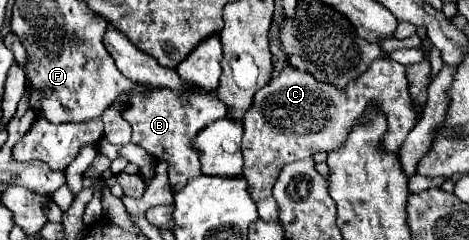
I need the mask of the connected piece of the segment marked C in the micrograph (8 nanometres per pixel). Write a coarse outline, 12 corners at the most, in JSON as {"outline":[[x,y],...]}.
{"outline":[[405,65],[343,89],[287,67],[243,117],[243,175],[263,221],[283,165],[339,149],[369,105],[399,151],[421,113]]}

